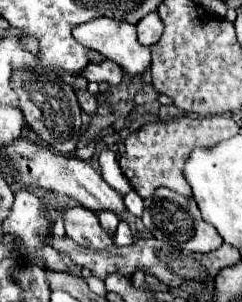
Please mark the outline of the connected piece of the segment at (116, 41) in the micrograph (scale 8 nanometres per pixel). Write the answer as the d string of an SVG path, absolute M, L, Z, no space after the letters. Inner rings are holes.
M95 18L91 22L85 22L85 24L79 24L73 28L73 38L83 44L85 48L89 50L97 50L101 52L105 58L117 62L127 74L131 76L137 76L137 74L143 74L149 64L151 64L151 54L149 54L149 48L147 46L141 46L137 42L137 32L135 32L135 26L131 26L129 22L119 22L119 20L113 20L113 18Z

